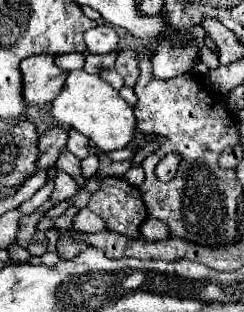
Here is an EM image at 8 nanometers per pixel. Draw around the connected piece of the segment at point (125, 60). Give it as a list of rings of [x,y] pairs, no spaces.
[[[127,49],[117,53],[117,73],[124,80],[124,86],[133,88],[139,77],[139,63],[137,63],[137,53]]]

